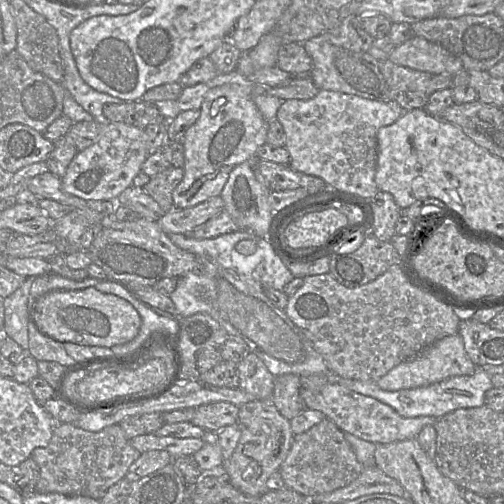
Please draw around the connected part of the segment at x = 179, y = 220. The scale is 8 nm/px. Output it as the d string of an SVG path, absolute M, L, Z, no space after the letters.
M214 196L195 206L174 208L165 213L157 222L166 233L185 234L205 223L225 209L222 197Z

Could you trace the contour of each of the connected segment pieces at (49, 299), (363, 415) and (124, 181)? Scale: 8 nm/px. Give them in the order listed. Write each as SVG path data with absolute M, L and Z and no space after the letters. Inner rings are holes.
M95 287L80 290L54 290L36 300L31 311L38 330L61 343L112 347L133 340L139 333L141 317L127 300L106 294Z
M328 383L318 394L301 386L300 395L306 409L317 410L331 420L342 431L375 444L388 444L416 438L426 425L435 425L436 418L424 416L404 418L390 406L364 396L340 384Z
M104 122L98 140L79 151L61 177L63 189L85 200L115 200L132 185L148 157L148 141L144 129L121 122Z

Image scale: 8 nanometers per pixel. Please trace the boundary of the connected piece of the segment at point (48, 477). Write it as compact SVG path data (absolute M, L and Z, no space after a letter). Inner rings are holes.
M56 423L48 446L36 448L30 455L40 469L35 492L100 500L112 485L125 478L130 466L140 455L120 424L108 426L99 432L89 432L74 424Z

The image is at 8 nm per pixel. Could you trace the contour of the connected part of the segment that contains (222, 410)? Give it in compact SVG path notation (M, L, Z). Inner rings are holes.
M215 402L195 409L191 423L208 433L217 433L226 426L238 424L238 406L230 402Z

